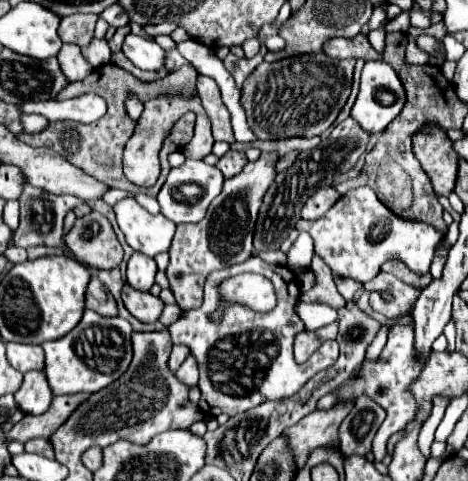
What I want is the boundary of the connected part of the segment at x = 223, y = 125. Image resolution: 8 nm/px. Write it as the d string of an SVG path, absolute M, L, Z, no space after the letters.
M200 75L198 77L198 95L202 99L202 105L210 117L212 123L212 135L216 141L226 141L226 143L234 143L234 133L232 133L232 125L230 125L230 113L226 109L226 105L222 103L220 97L220 89L216 85L214 79Z

